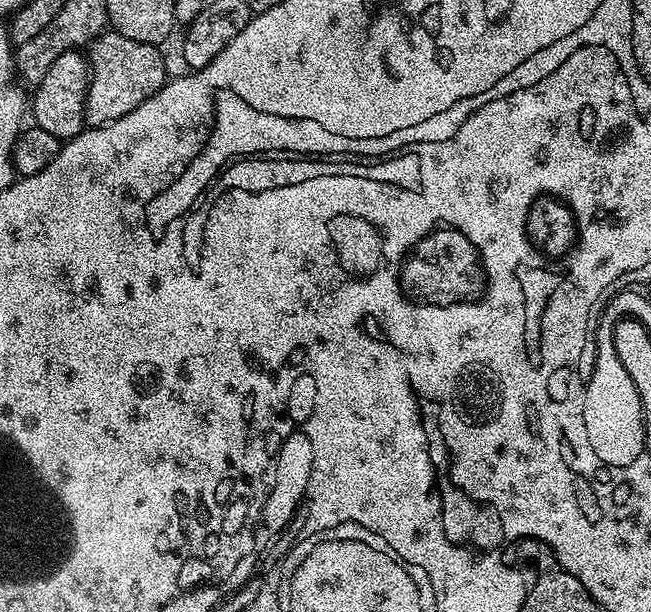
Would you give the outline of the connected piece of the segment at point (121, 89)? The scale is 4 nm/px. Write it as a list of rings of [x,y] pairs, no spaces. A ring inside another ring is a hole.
[[[105,30],[87,45],[88,93],[84,103],[84,123],[89,128],[101,128],[114,122],[130,110],[142,106],[166,82],[164,56],[155,44],[134,42],[122,34]]]

